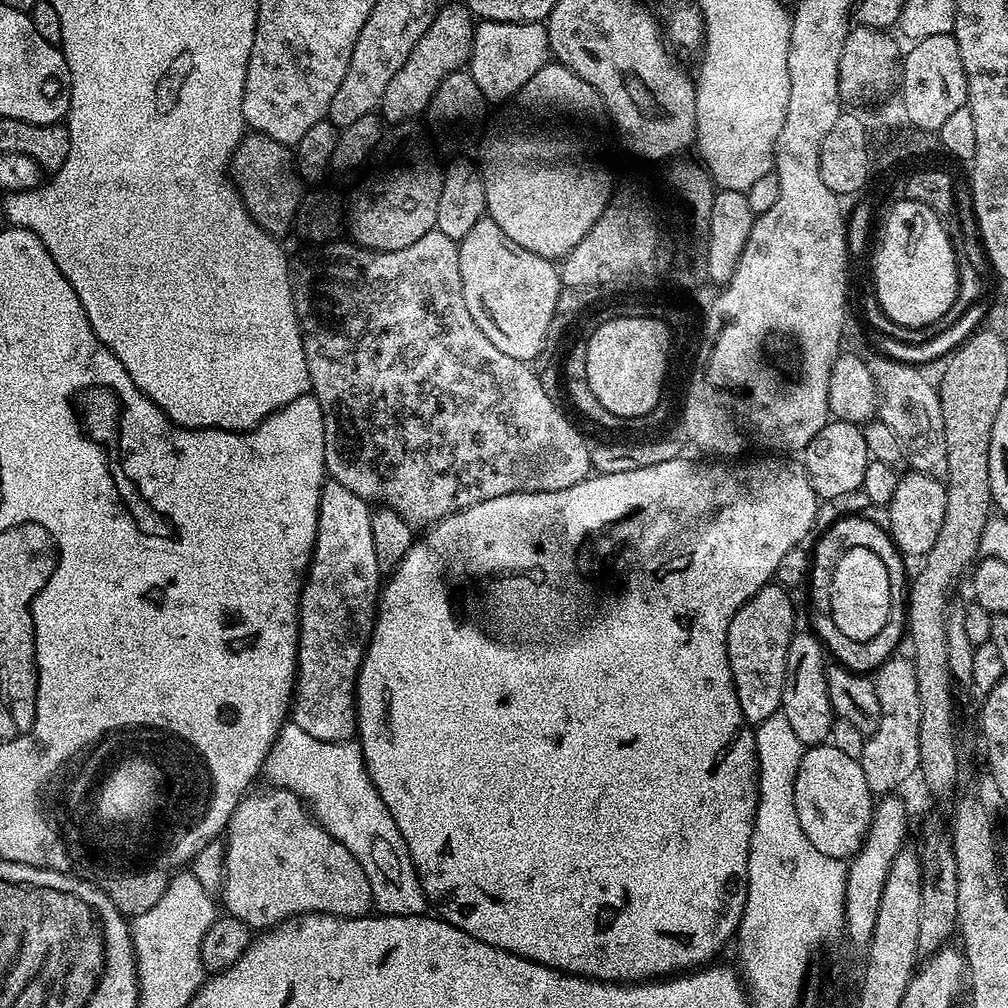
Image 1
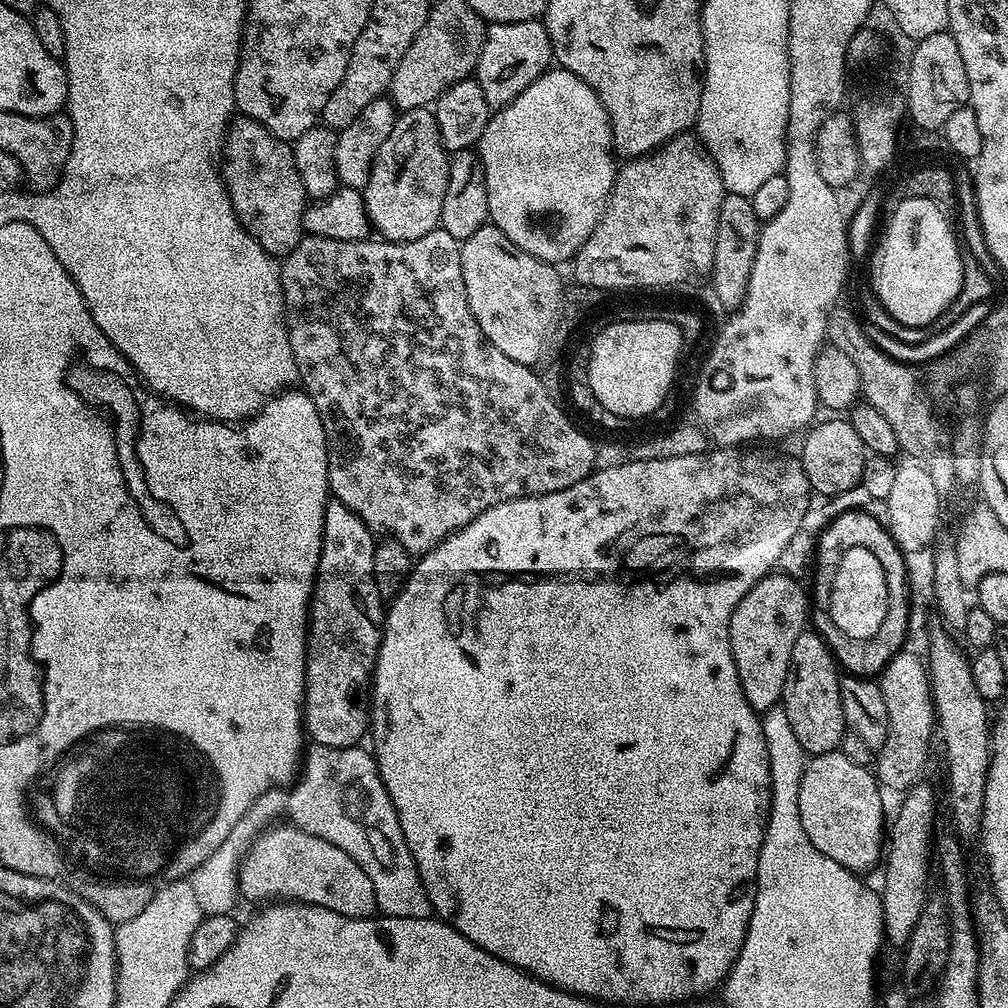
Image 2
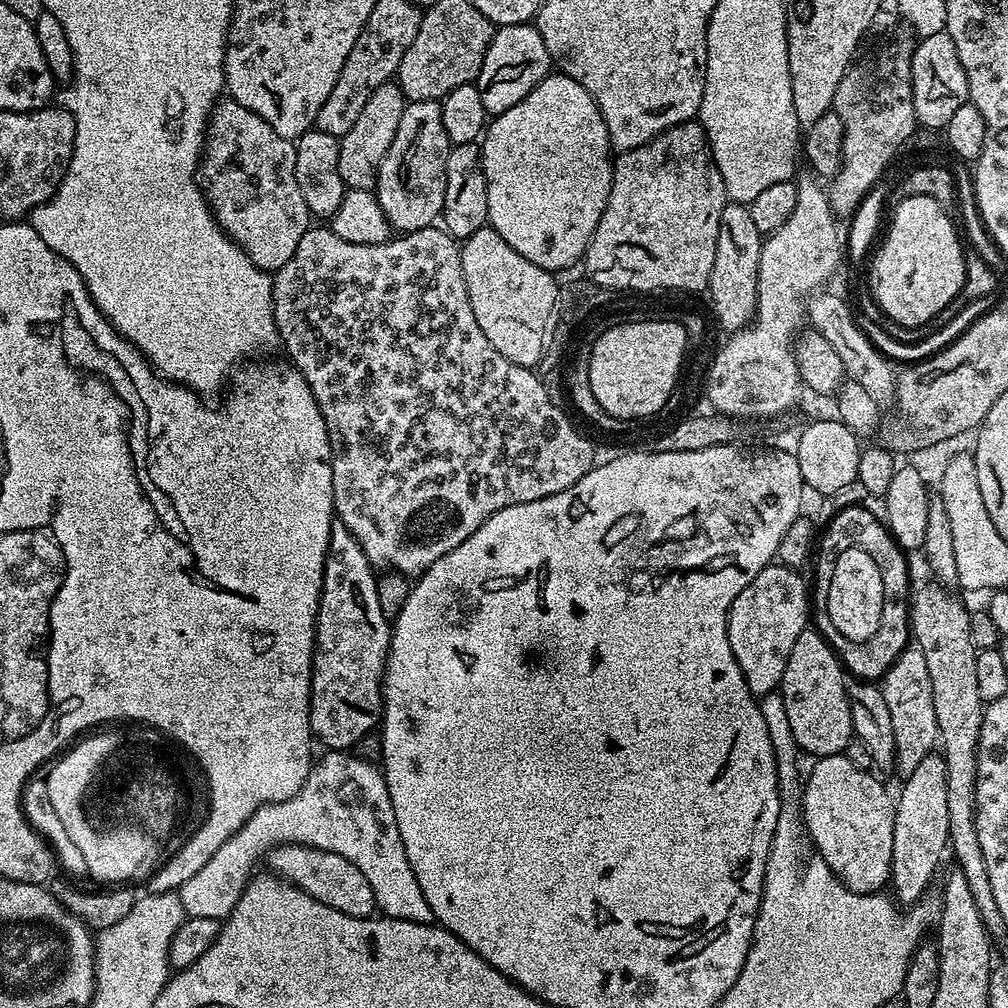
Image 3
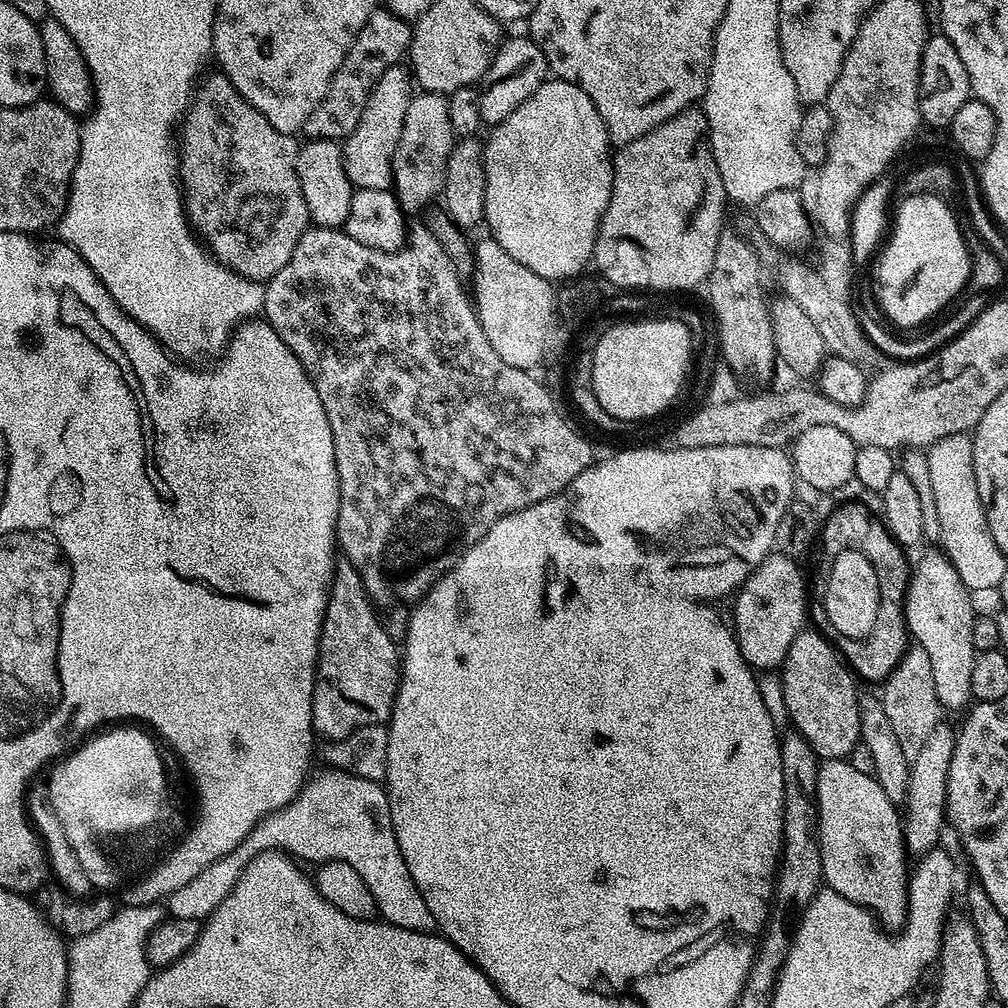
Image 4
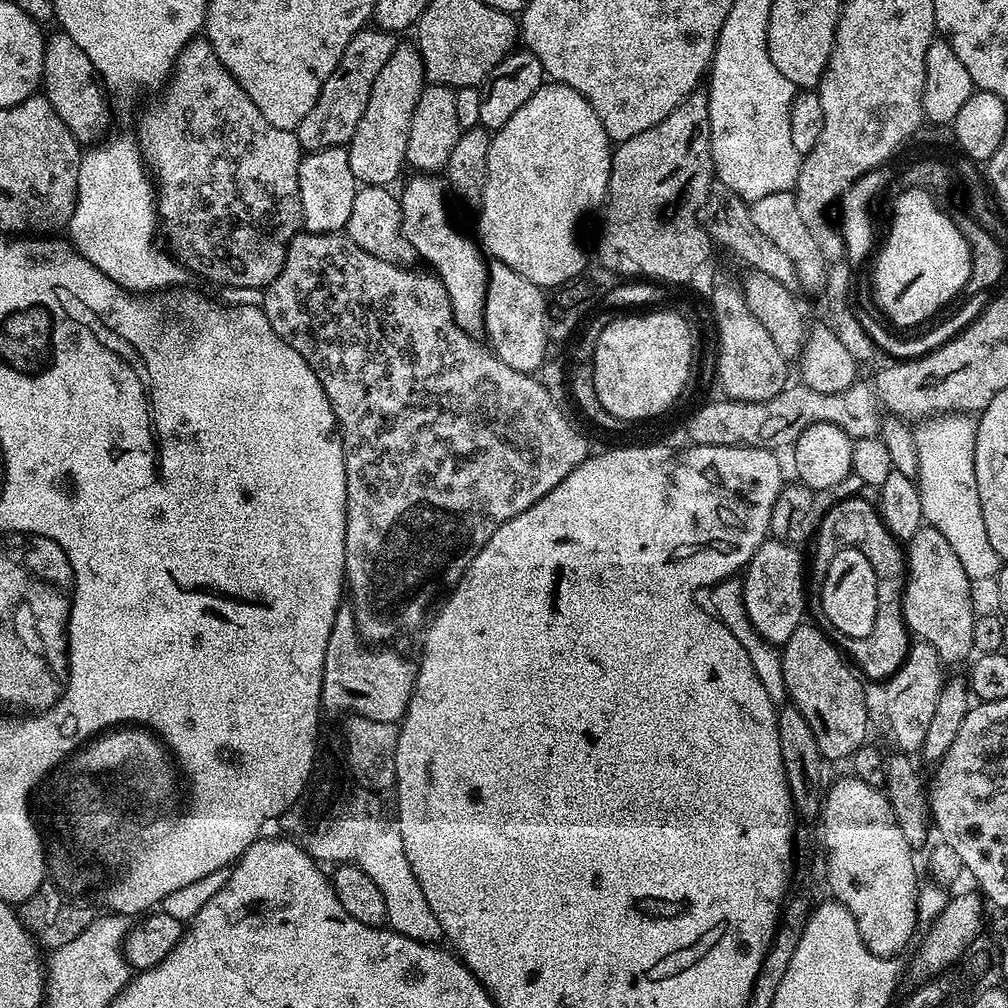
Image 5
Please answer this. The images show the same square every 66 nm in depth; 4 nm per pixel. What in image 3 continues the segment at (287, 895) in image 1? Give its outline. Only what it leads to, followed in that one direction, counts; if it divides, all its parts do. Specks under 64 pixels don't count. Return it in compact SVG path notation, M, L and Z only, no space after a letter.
M279 844L267 854L267 862L275 875L342 914L366 920L377 911L376 895L374 890L370 890L370 882L366 882L362 870L358 870L354 862L346 862L342 854L330 854L330 850L318 850L301 844Z

